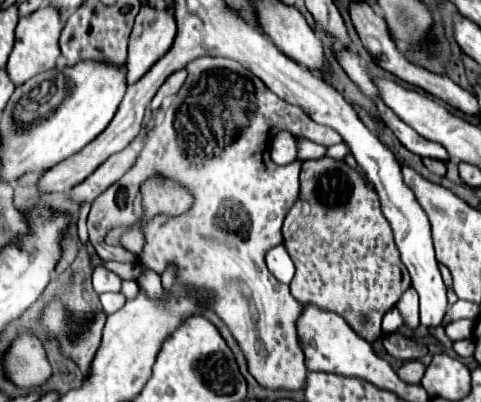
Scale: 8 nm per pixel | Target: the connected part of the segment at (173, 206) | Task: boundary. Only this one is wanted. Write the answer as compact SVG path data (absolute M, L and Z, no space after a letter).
M148 179L142 185L142 201L144 201L144 217L150 219L158 213L180 215L192 205L192 195L184 191L178 183L168 179Z

